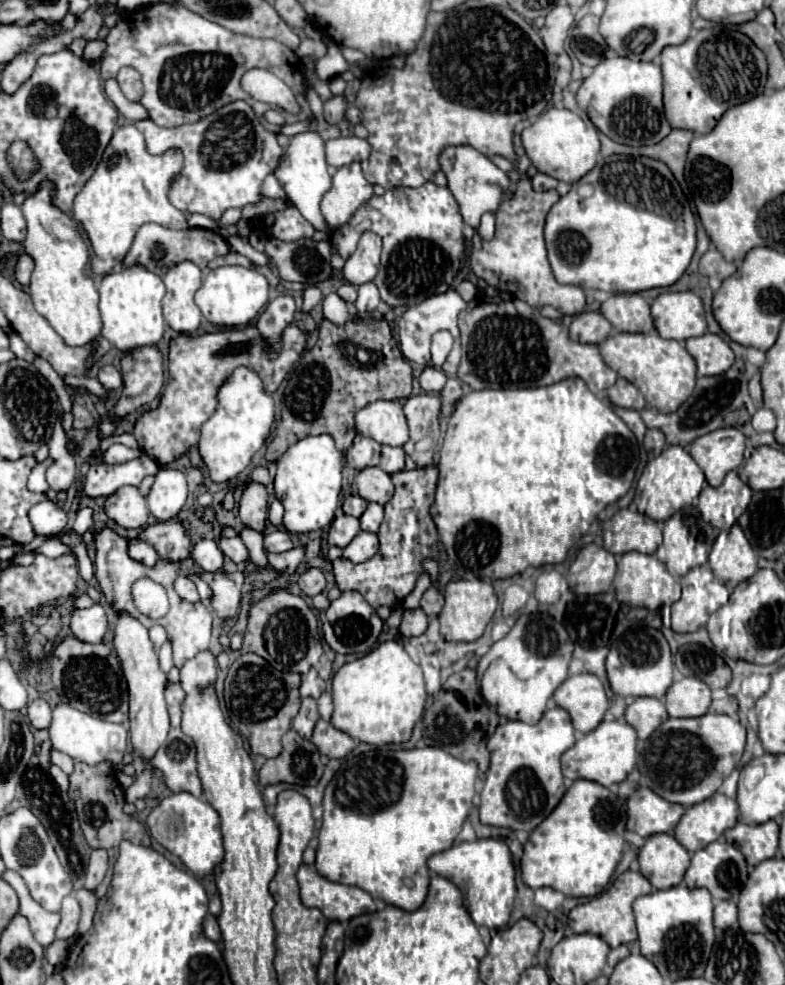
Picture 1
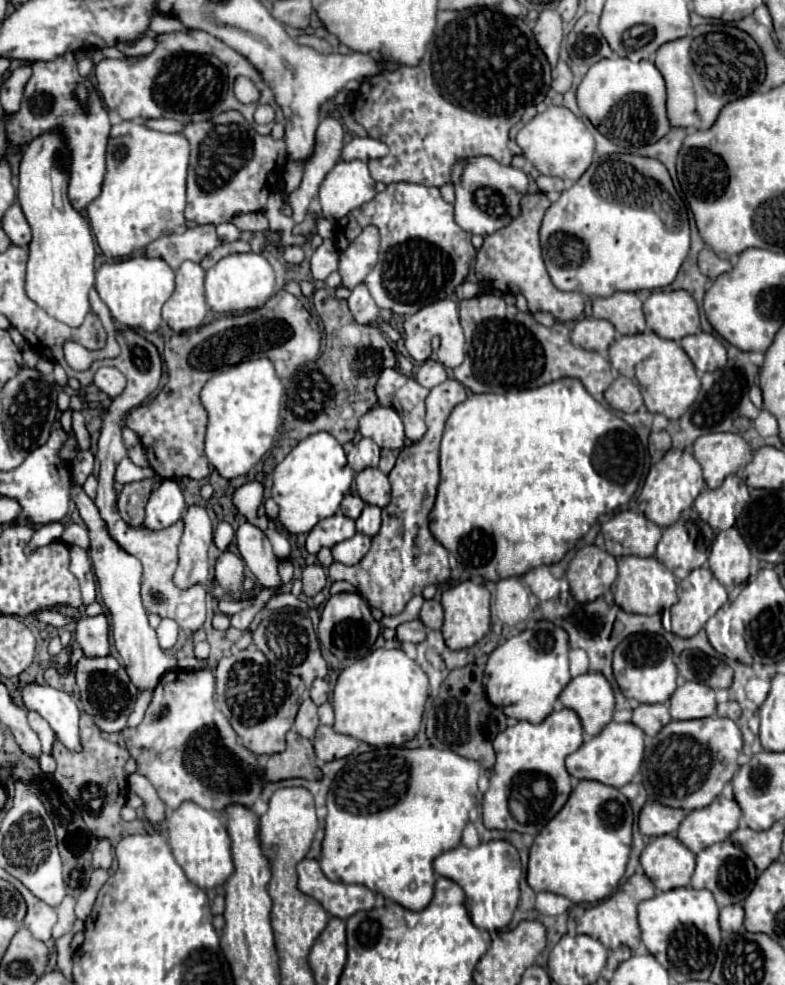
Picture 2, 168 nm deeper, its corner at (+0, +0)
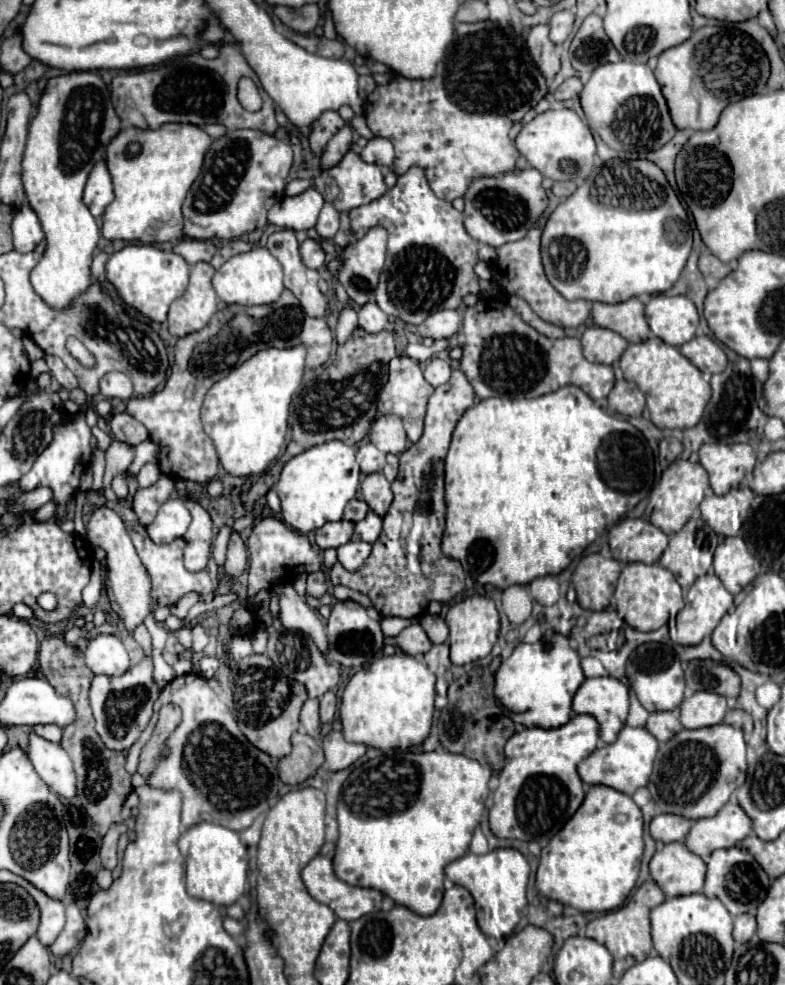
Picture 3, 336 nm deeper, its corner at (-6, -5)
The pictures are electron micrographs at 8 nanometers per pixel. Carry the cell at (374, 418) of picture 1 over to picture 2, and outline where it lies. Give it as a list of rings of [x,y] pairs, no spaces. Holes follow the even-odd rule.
[[[372,407],[358,419],[358,431],[384,449],[402,449],[406,443],[402,417],[394,407]]]

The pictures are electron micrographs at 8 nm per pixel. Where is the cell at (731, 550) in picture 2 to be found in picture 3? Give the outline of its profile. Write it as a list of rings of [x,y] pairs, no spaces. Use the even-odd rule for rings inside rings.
[[[742,538],[720,540],[714,556],[714,572],[732,594],[742,592],[756,578],[756,560]]]

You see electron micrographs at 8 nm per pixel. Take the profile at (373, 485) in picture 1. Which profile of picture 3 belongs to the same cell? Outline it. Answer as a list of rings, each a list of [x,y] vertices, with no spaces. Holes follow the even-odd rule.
[[[368,474],[362,480],[362,498],[370,506],[370,510],[376,512],[380,518],[386,514],[392,502],[392,490],[384,474]]]

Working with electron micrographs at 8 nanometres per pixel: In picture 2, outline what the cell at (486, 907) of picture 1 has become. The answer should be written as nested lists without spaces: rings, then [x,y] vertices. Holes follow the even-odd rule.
[[[488,841],[480,843],[478,847],[456,847],[450,849],[434,859],[434,871],[446,879],[456,881],[464,893],[466,893],[466,907],[470,911],[472,923],[478,929],[494,931],[494,929],[504,929],[518,905],[520,889],[520,857],[518,851],[508,843],[508,841]]]

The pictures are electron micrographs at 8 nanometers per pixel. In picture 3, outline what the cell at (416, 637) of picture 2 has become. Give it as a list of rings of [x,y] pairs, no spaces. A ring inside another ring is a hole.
[[[410,624],[408,628],[404,628],[396,636],[396,642],[402,648],[402,652],[406,652],[410,656],[422,656],[432,648],[432,642],[428,640],[428,636],[420,624]]]

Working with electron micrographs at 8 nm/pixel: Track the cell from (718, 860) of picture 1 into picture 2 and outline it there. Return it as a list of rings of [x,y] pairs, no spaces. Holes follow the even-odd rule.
[[[726,839],[722,843],[706,847],[696,855],[696,869],[690,885],[694,889],[708,889],[714,895],[718,907],[726,907],[734,903],[744,903],[746,895],[752,891],[756,883],[756,877],[758,877],[758,871],[754,863],[748,859],[748,855],[740,847],[730,843],[730,839]]]

